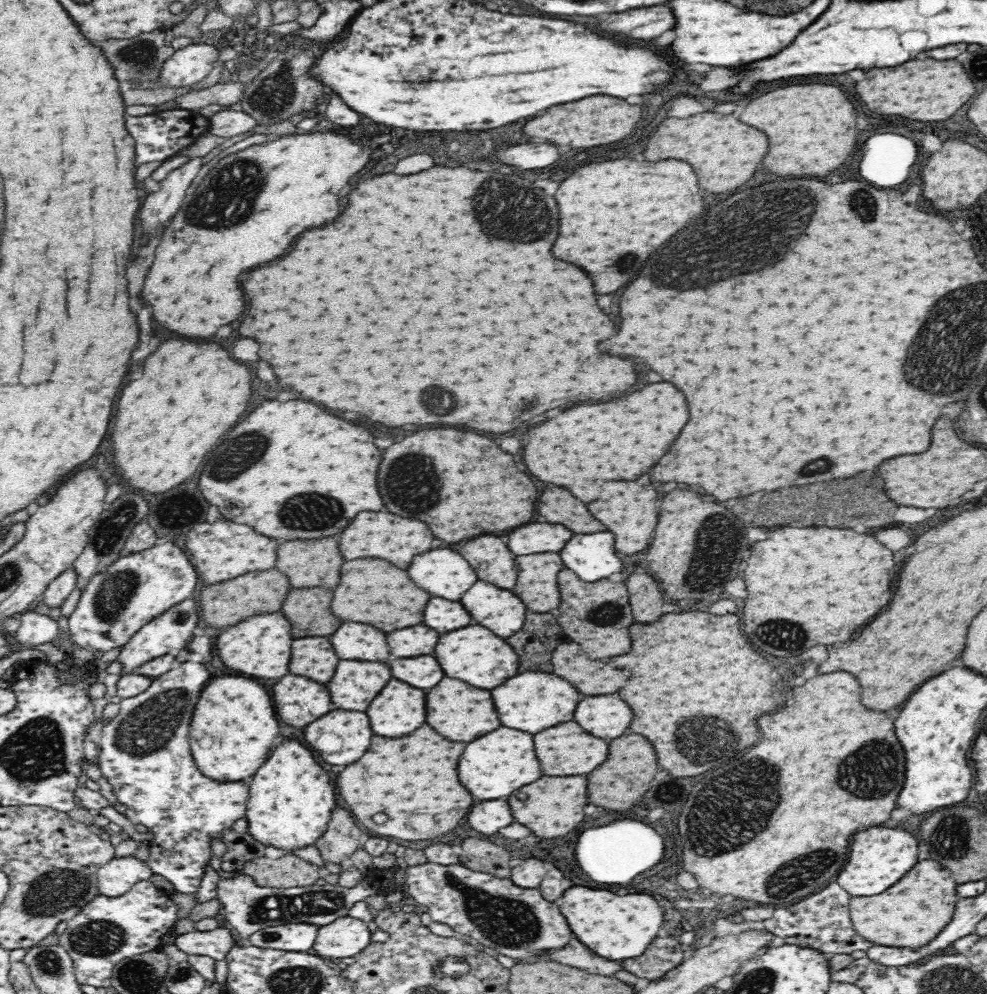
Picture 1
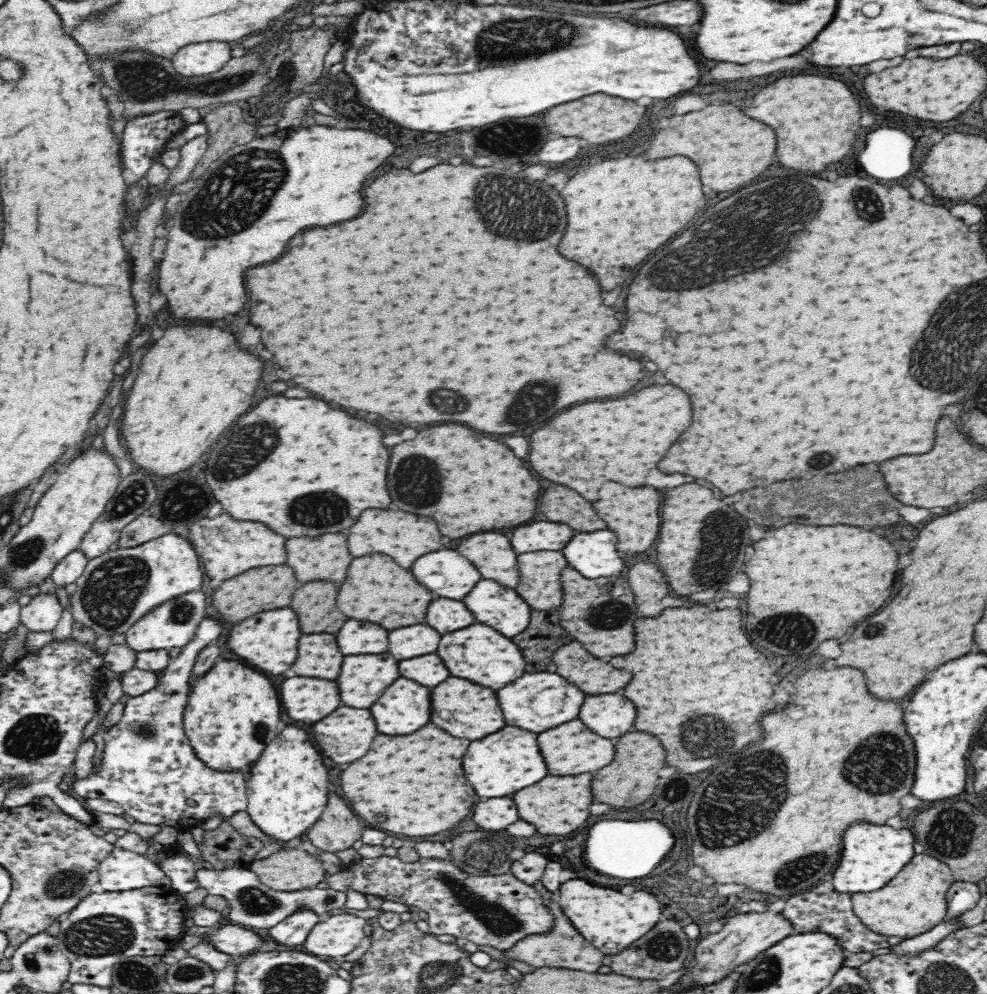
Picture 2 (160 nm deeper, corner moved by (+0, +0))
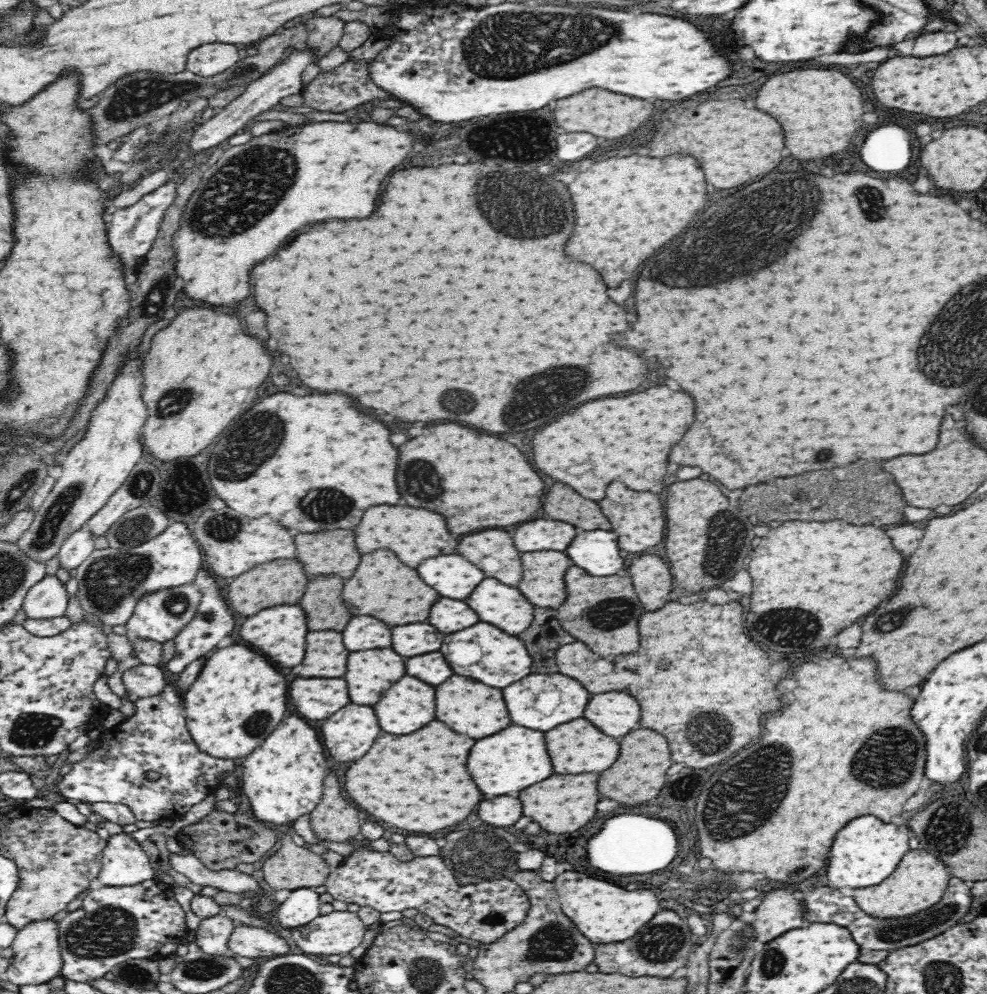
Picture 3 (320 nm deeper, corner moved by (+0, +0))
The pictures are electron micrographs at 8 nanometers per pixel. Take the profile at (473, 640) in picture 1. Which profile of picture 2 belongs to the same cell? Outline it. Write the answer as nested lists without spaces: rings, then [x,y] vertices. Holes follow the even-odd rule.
[[[472,624],[468,628],[462,628],[458,632],[444,634],[440,640],[438,654],[442,656],[444,664],[452,672],[452,676],[474,680],[476,684],[488,686],[488,688],[504,688],[506,684],[514,682],[524,674],[524,658],[520,648],[494,628],[486,624]]]

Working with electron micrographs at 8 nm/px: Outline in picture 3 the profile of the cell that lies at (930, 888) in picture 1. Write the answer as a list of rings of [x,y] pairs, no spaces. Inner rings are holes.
[[[912,849],[902,856],[898,868],[886,880],[882,880],[882,884],[854,889],[853,898],[858,907],[870,916],[910,916],[937,904],[942,899],[951,877],[950,868],[946,863],[942,864],[942,860],[928,854],[926,850]]]

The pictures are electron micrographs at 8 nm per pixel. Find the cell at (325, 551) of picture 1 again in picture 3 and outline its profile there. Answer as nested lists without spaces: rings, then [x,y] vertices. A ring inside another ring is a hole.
[[[326,530],[316,534],[298,534],[294,536],[296,548],[298,548],[298,560],[304,566],[306,574],[338,574],[342,578],[354,576],[354,570],[360,562],[360,552],[354,544],[354,532],[352,530]]]

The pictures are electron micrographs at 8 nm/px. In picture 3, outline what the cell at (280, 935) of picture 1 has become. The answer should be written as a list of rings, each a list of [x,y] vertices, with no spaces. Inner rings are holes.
[[[296,888],[288,900],[276,910],[276,918],[284,928],[298,928],[320,916],[320,895],[313,888]]]

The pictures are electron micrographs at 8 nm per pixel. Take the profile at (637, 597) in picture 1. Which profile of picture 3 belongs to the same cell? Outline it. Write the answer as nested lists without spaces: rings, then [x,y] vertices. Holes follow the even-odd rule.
[[[640,556],[630,564],[630,578],[646,610],[662,608],[672,592],[672,574],[660,556]]]

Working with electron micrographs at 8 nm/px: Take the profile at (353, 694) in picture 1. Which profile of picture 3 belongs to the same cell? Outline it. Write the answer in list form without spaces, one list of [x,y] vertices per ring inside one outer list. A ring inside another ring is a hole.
[[[392,648],[362,650],[348,656],[348,690],[354,704],[376,704],[382,694],[402,676],[404,658]]]

